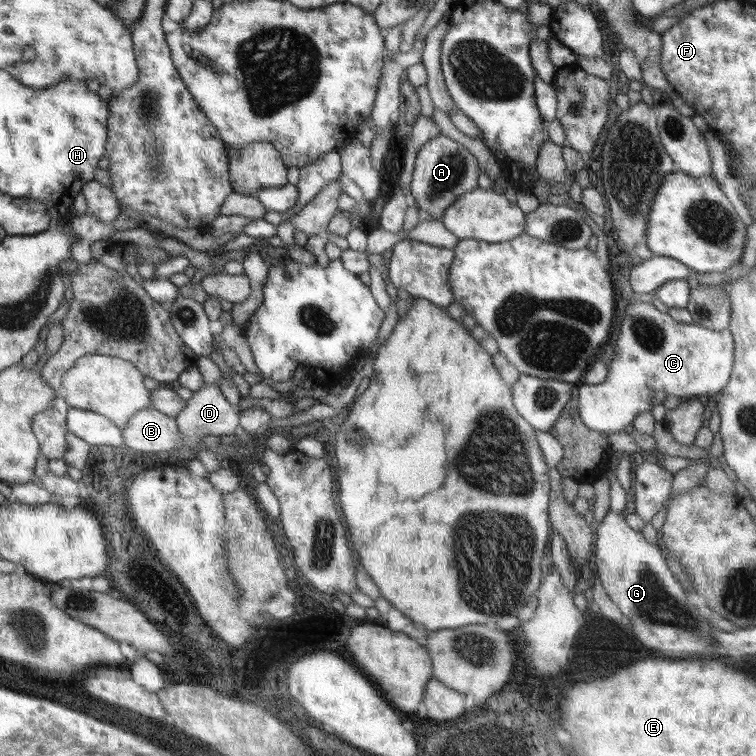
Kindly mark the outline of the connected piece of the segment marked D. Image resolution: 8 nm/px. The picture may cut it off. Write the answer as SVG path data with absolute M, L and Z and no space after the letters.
M205 383L200 390L193 392L192 398L186 401L186 408L178 413L176 419L178 427L181 428L183 442L185 442L183 445L189 449L196 448L202 437L208 435L230 436L238 434L240 429L239 408L224 398L219 389L219 383Z

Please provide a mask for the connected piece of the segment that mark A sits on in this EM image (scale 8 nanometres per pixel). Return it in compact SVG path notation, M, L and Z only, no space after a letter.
M442 134L433 138L430 142L426 142L426 144L423 144L417 149L417 157L415 159L412 180L408 182L410 193L416 201L417 208L422 210L424 214L428 214L427 219L441 218L445 213L445 210L462 194L479 187L477 178L483 170L482 166L468 148L459 142L456 142L454 139L448 138Z

